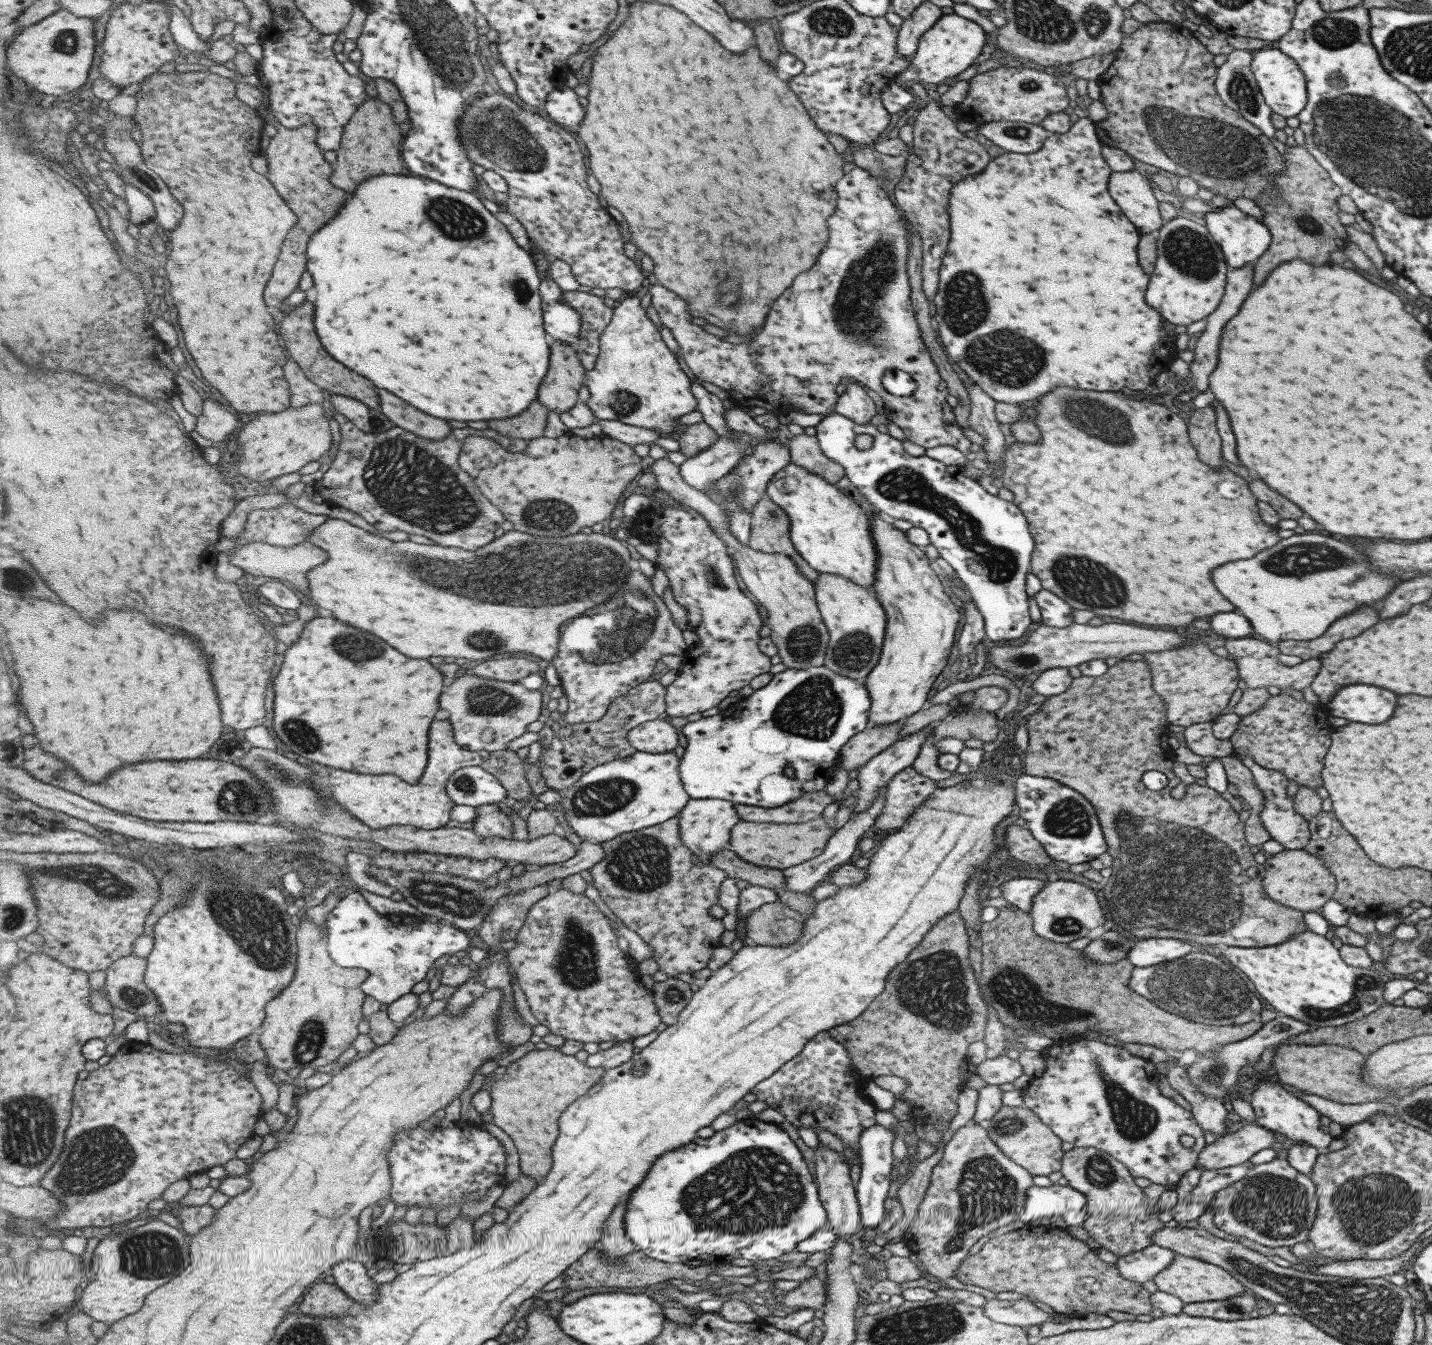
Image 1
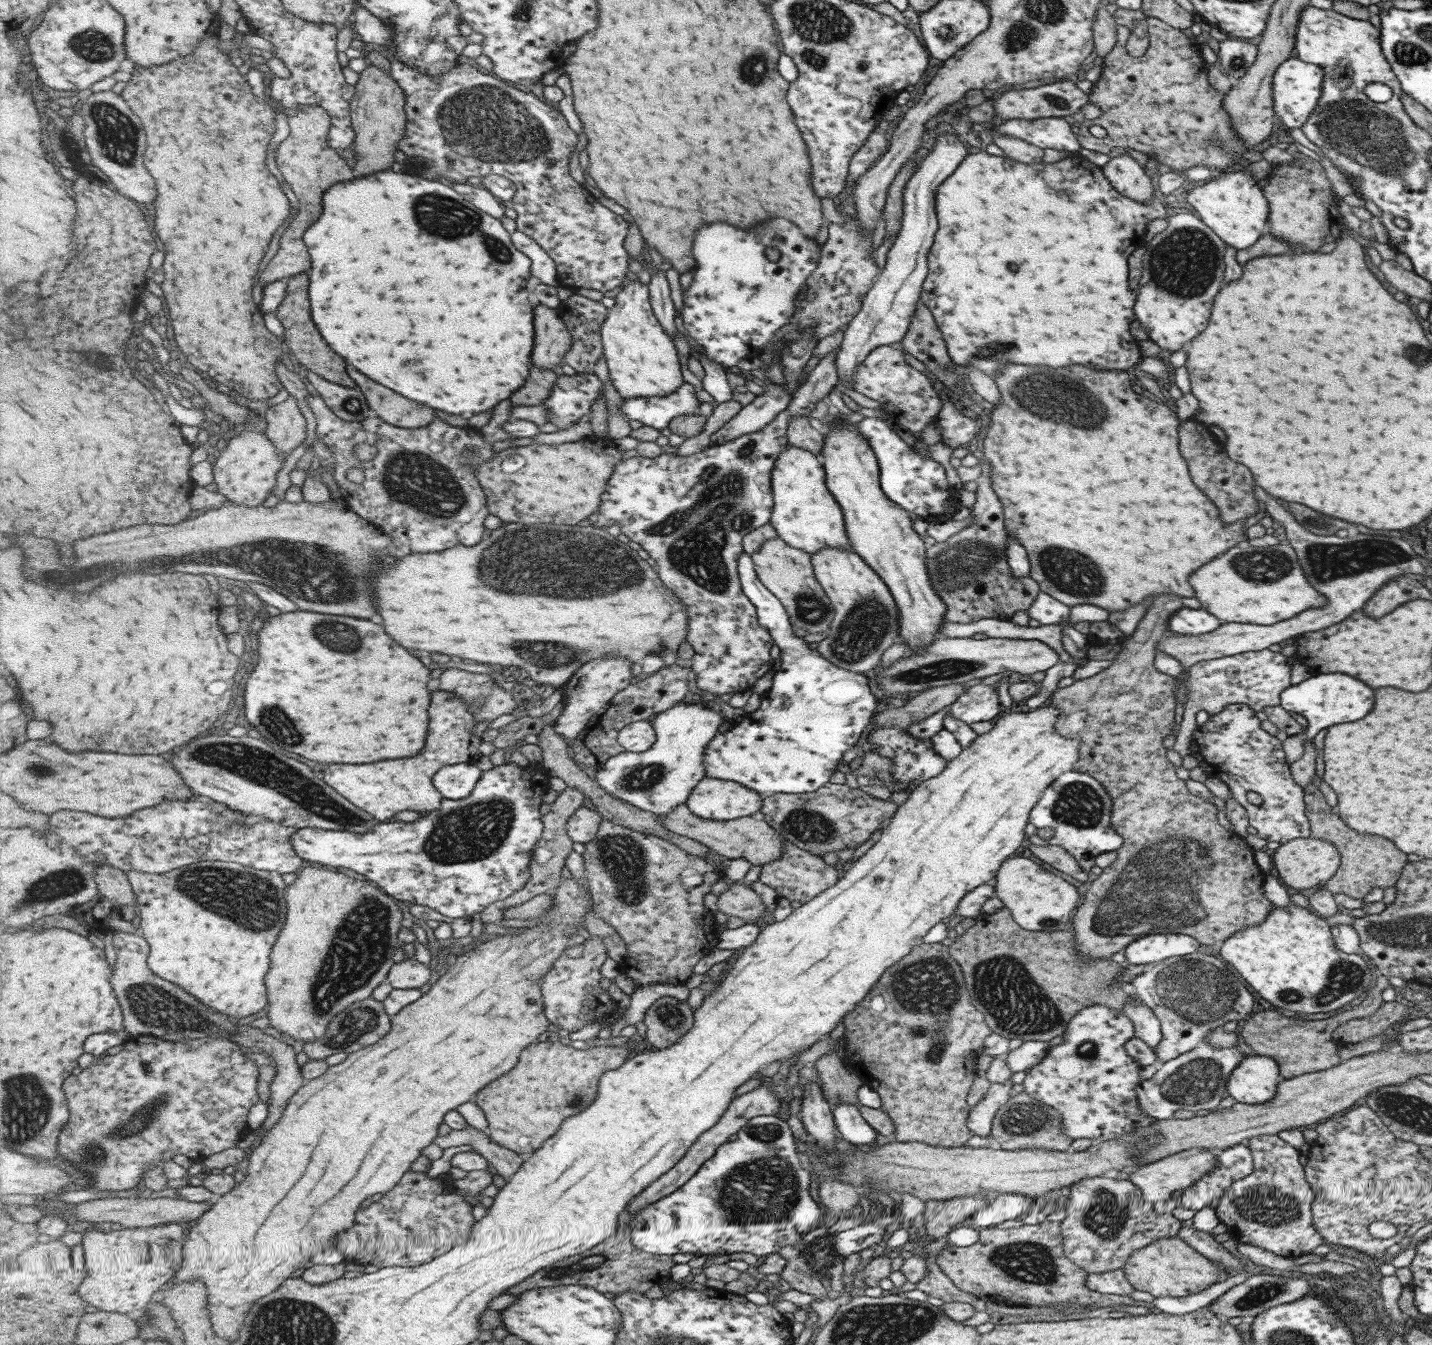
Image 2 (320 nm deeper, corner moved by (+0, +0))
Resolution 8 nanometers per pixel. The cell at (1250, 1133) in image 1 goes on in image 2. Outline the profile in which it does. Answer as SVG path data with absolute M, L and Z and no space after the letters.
M1188 1149L1177 1152L1172 1156L1160 1160L1139 1165L1137 1170L1128 1174L1128 1182L1134 1184L1145 1202L1157 1204L1159 1200L1167 1200L1176 1190L1186 1189L1192 1185L1200 1176L1217 1168L1217 1156L1219 1152L1203 1151L1203 1149Z

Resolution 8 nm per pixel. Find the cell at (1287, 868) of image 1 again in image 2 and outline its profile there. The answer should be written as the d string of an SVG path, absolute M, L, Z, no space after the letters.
M1309 836L1284 842L1274 850L1270 859L1272 860L1272 873L1279 882L1295 890L1309 890L1309 888L1323 888L1327 880L1331 879L1339 866L1340 854L1334 844Z

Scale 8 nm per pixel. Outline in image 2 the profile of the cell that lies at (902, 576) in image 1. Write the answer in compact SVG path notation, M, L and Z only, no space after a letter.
M828 416L825 422L828 423L827 433L820 452L824 483L841 509L850 549L863 559L889 589L897 608L899 638L907 647L906 654L922 651L939 636L945 616L945 605L935 595L925 570L926 546L911 528L908 512L881 492L877 459L867 439L856 431L855 425L830 421Z

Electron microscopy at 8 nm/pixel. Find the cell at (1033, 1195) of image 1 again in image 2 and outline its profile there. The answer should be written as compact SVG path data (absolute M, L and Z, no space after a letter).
M999 1194L995 1200L991 1198L991 1202L987 1199L985 1210L977 1210L975 1214L971 1214L971 1218L963 1222L962 1227L981 1230L1007 1220L1019 1219L1029 1210L1031 1203L1032 1199L1022 1194Z

